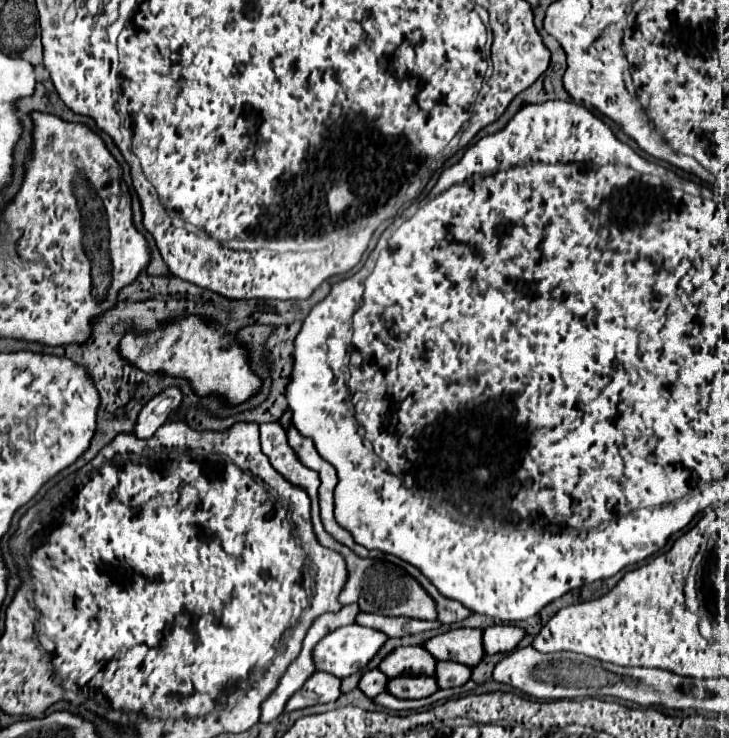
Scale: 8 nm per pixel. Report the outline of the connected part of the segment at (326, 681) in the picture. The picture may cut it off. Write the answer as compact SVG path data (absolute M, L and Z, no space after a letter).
M317 671L307 679L303 689L299 689L289 699L287 711L303 709L317 703L331 703L331 701L337 701L339 697L341 697L341 679L335 679L329 673Z

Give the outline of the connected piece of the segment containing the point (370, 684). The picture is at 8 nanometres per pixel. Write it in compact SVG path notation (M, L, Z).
M373 669L373 671L367 671L363 677L361 677L361 683L359 683L359 689L367 695L367 697L377 697L379 693L385 693L387 691L387 681L389 677L385 673L381 673L379 669Z

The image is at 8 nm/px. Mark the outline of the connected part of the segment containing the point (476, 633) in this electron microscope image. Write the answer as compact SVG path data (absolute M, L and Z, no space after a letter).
M453 629L429 639L423 647L439 661L457 661L467 667L475 667L485 657L481 629Z

